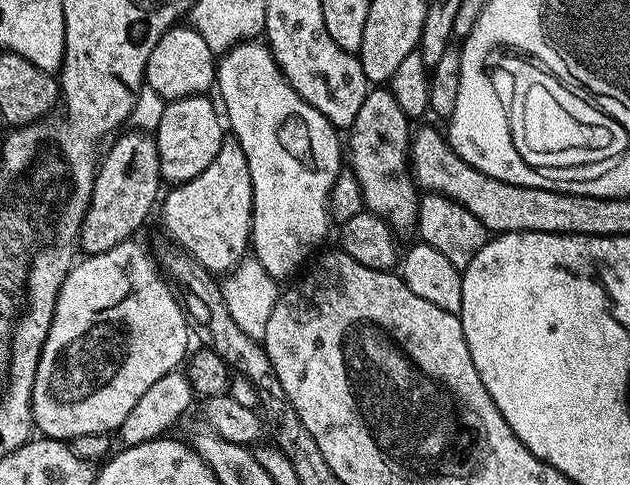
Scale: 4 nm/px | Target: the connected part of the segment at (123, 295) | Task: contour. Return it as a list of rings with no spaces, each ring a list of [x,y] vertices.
[[[134,239],[122,241],[107,253],[83,256],[59,289],[51,329],[43,343],[31,389],[32,425],[37,432],[38,429],[42,432],[39,434],[43,438],[73,439],[89,433],[110,435],[121,430],[128,411],[140,403],[140,395],[156,379],[175,372],[188,356],[191,326],[183,306],[162,282],[153,259],[136,242]]]

